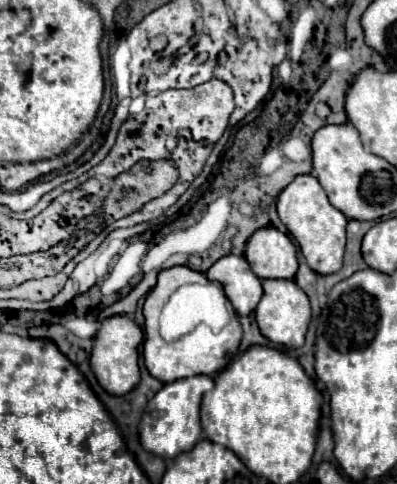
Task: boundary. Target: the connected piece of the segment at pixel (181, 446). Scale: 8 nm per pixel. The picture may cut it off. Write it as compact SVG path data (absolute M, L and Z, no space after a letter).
M190 376L170 384L164 384L156 396L148 402L146 412L140 422L140 442L142 446L162 458L174 458L178 452L188 452L202 438L200 428L200 402L206 390L214 388L210 376Z

